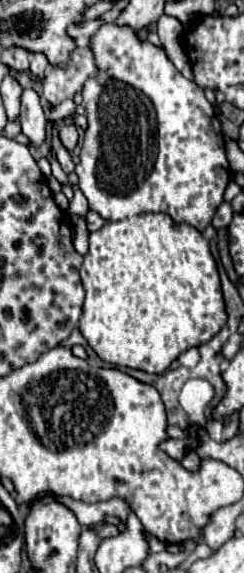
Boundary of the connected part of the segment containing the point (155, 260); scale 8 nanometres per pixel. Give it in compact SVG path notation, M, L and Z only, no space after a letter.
M140 214L128 220L120 220L120 222L106 222L100 230L90 234L90 250L84 256L84 264L80 268L80 278L82 278L82 286L86 290L86 300L82 306L82 318L80 318L80 332L86 338L86 342L90 344L90 348L108 364L114 366L128 366L128 368L136 368L136 370L144 370L150 374L162 374L182 352L186 352L188 348L196 348L206 344L208 340L212 340L220 328L226 324L226 310L224 310L224 300L222 300L222 290L220 290L220 276L218 276L218 268L216 262L210 254L208 242L204 240L204 236L188 226L188 224L176 224L172 222L172 218L168 214Z

